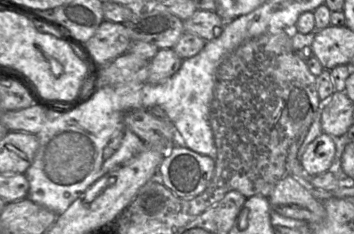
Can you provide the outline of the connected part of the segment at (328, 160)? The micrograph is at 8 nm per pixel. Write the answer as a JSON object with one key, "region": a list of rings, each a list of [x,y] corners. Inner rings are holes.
{"region":[[[323,132],[307,146],[301,164],[310,176],[315,176],[328,171],[333,165],[334,157],[333,137]]]}

